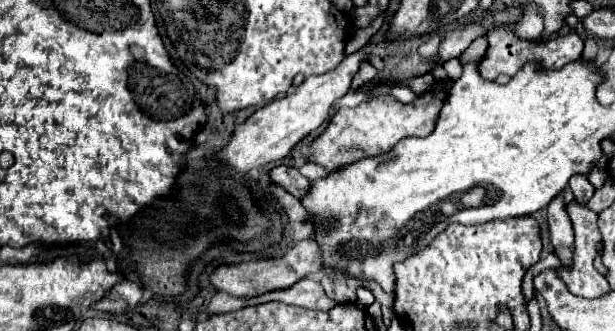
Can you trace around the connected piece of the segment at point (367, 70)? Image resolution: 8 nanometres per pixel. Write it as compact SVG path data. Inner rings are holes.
M364 62L364 66L360 68L360 72L356 74L356 78L352 80L352 88L354 90L358 90L360 86L364 86L364 84L368 84L368 82L372 82L374 78L376 78L376 68L372 66L372 64L368 64L368 62Z

